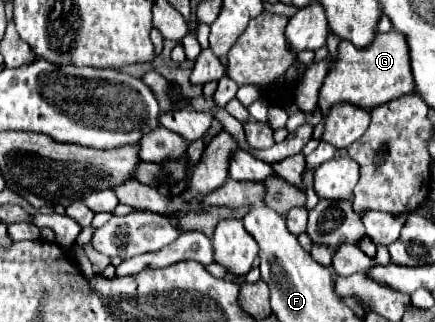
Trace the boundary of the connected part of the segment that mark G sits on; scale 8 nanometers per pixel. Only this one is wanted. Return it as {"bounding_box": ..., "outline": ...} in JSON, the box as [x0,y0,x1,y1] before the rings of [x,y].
{"bounding_box":[312,30,414,138],"outline":[[[392,30],[388,34],[376,34],[372,44],[366,48],[356,48],[350,40],[340,40],[338,56],[330,62],[328,74],[318,90],[318,108],[322,110],[322,120],[314,127],[312,138],[322,136],[324,122],[330,114],[328,108],[338,102],[348,102],[368,110],[408,92],[414,92],[414,82],[408,66],[408,44],[400,32]]]}

